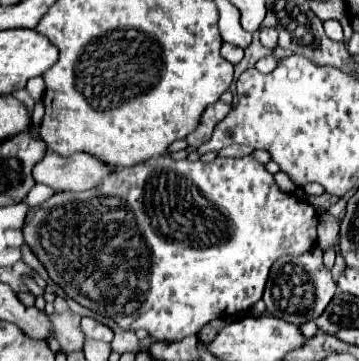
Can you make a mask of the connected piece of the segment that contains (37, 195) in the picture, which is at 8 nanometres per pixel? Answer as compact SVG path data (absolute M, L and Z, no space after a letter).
M33 185L33 189L25 195L25 203L29 207L35 207L35 205L41 205L49 195L53 195L53 189L47 189L47 185Z

